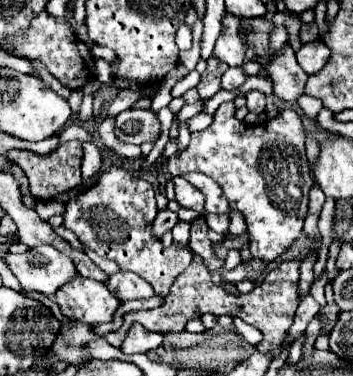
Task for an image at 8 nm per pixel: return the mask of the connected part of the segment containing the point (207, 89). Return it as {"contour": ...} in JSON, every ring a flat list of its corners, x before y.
{"contour":[[219,69,221,73,219,73,219,77,203,77,201,75,201,81,199,81,199,85,197,85,197,93,199,93,199,97,201,99,209,99,209,97,213,97,219,89,221,89,221,75,225,73,223,69]]}

